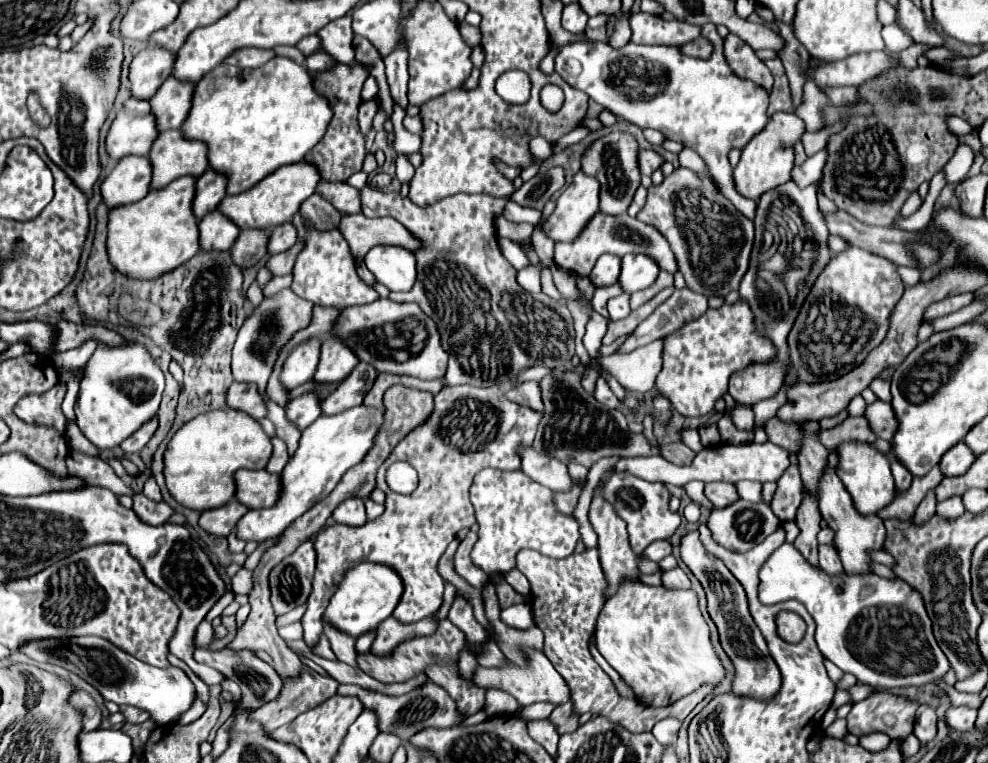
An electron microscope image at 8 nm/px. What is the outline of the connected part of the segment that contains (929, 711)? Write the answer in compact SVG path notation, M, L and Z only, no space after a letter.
M920 706L918 708L918 724L914 728L914 734L918 736L918 740L922 744L930 742L934 736L936 736L936 722L938 722L938 716L936 716L936 708L932 706Z

